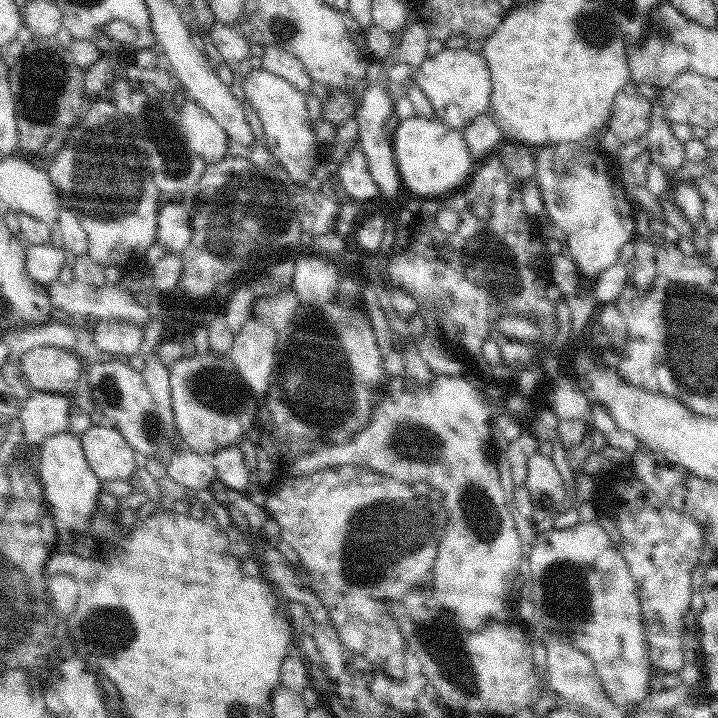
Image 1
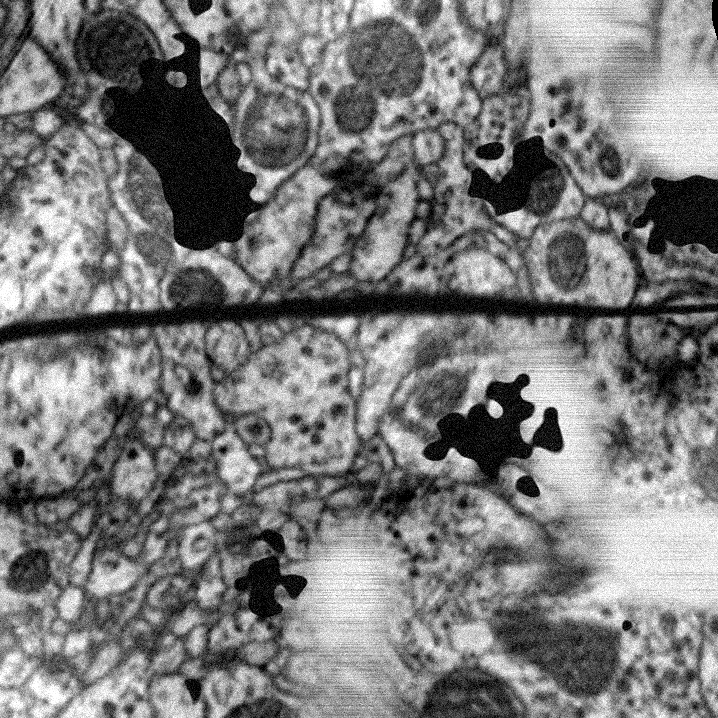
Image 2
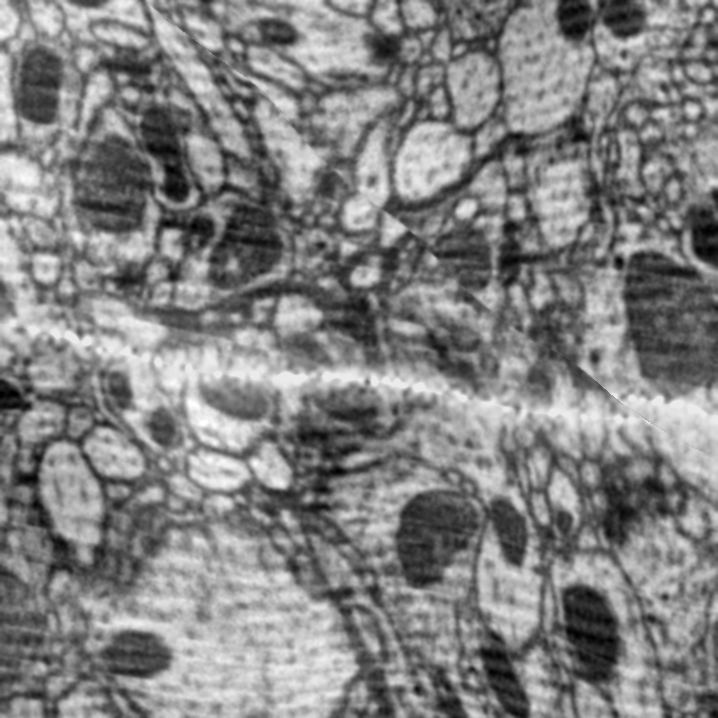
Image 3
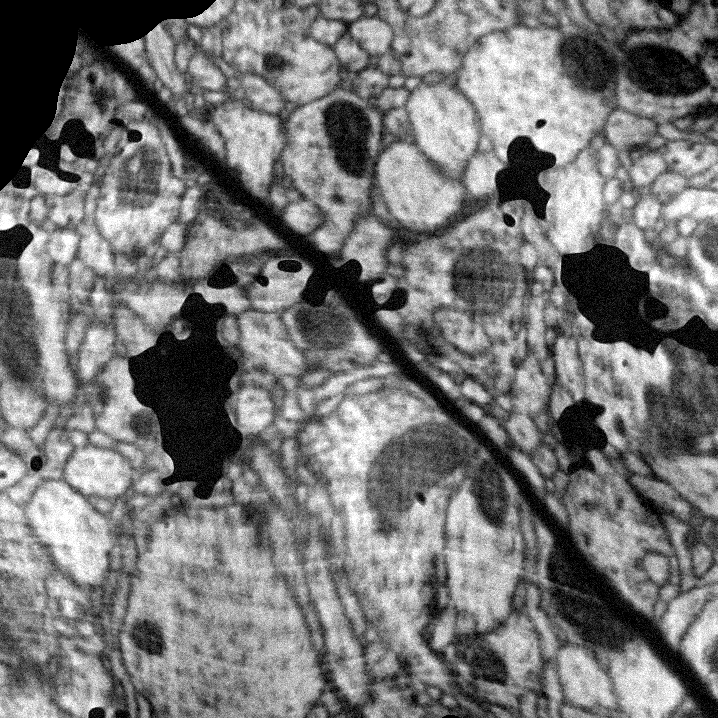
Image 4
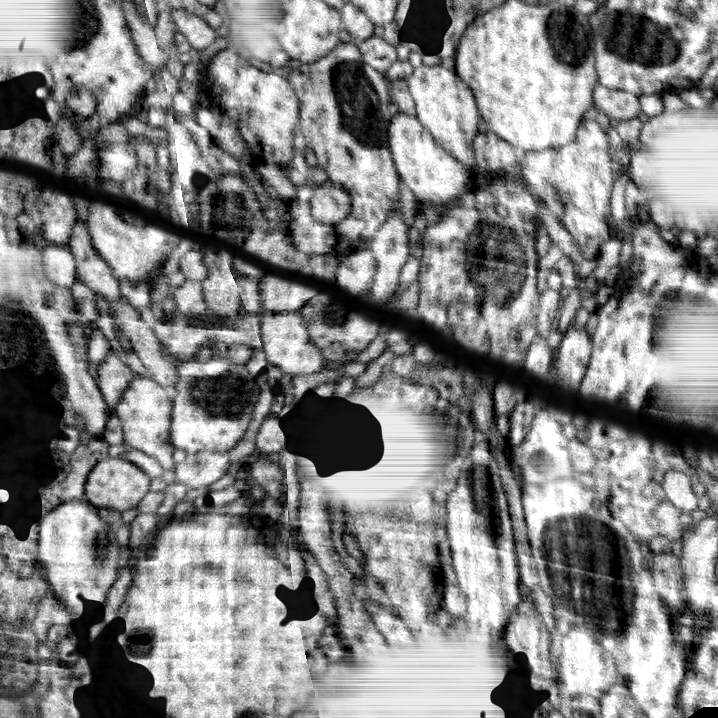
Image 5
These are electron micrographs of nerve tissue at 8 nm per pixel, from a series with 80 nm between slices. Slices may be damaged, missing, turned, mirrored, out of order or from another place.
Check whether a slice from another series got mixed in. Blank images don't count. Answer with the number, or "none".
2

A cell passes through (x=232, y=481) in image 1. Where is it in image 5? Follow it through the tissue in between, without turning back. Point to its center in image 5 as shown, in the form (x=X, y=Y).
(x=273, y=437)

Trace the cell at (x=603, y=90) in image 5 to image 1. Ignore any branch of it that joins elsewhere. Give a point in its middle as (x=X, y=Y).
(x=631, y=115)

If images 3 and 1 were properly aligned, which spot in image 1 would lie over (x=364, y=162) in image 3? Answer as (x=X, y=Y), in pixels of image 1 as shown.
(x=369, y=154)

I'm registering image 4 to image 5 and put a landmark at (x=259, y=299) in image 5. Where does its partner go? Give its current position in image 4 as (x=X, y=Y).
(x=238, y=303)

